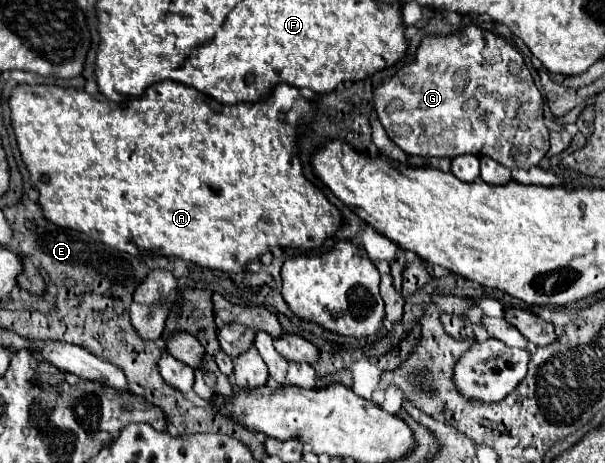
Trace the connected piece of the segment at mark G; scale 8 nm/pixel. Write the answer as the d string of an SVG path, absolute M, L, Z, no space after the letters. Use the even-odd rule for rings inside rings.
M469 25L449 37L425 37L417 59L373 93L379 121L407 155L487 155L507 169L531 169L549 151L543 97L519 55L499 35Z

